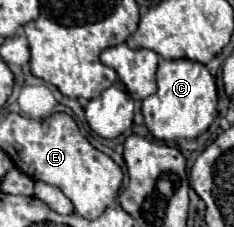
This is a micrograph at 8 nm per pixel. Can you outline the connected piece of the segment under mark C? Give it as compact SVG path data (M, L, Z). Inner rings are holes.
M161 59L157 69L157 93L143 101L147 129L161 141L193 139L209 129L217 117L217 87L209 69L199 61Z

